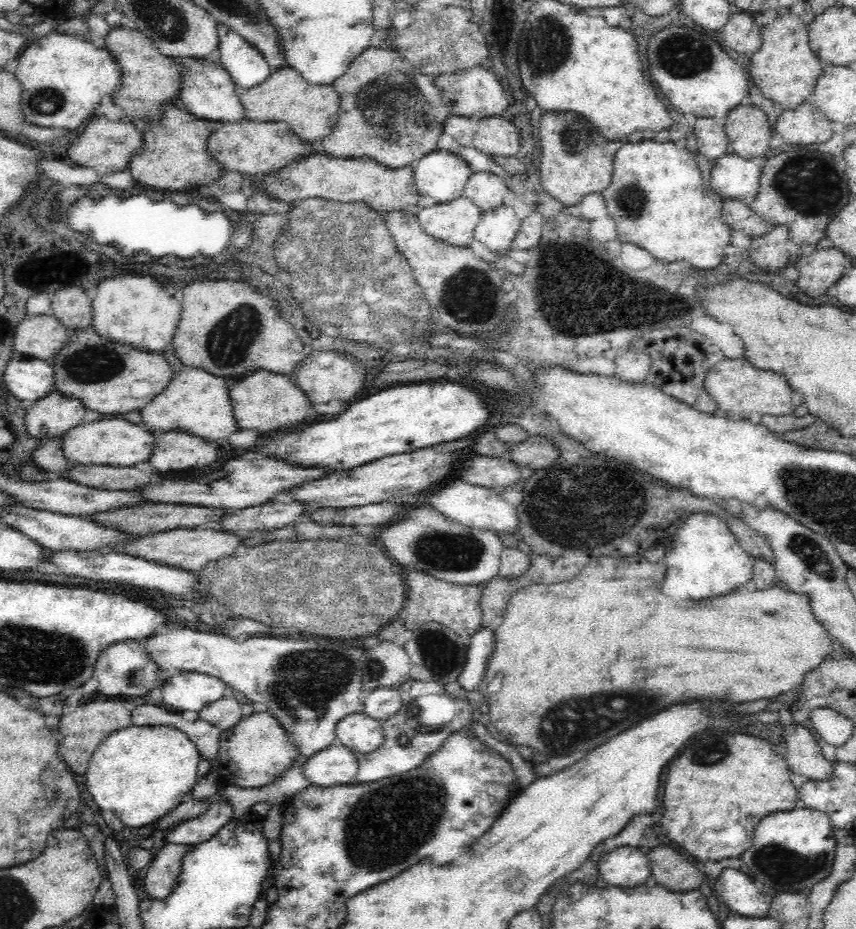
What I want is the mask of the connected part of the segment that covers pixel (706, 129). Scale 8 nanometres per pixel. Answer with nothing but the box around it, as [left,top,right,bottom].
[692,118,728,160]

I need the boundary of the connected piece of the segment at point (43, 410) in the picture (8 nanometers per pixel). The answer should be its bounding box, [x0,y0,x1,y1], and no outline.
[27,391,86,438]

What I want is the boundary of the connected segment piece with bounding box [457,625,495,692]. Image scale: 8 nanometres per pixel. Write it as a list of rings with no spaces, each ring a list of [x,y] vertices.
[[[478,628],[472,636],[466,639],[467,652],[464,671],[460,673],[457,682],[468,691],[478,689],[483,679],[484,671],[488,668],[488,660],[495,648],[495,631],[492,628]]]

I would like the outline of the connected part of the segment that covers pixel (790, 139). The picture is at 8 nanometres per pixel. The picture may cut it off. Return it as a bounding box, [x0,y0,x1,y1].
[774,102,833,144]

